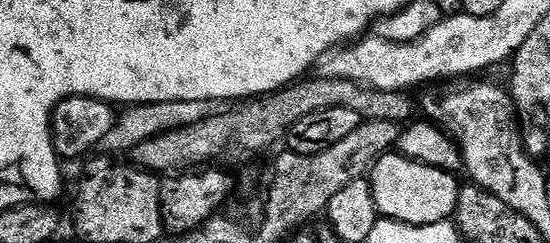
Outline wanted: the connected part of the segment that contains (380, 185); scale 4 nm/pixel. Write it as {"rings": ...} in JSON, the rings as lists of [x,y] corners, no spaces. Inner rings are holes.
{"rings":[[[398,151],[386,153],[371,168],[369,180],[380,218],[400,221],[406,225],[432,225],[451,221],[459,205],[460,178],[437,167],[402,157]]]}

